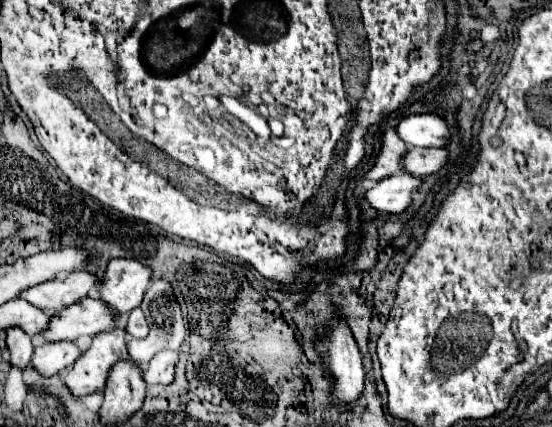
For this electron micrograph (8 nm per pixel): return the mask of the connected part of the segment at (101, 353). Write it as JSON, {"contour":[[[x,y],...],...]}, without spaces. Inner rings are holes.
{"contour":[[[113,328],[111,332],[97,334],[91,346],[75,360],[71,370],[63,376],[65,386],[77,398],[101,392],[105,388],[109,368],[117,360],[127,360],[123,328]]]}

